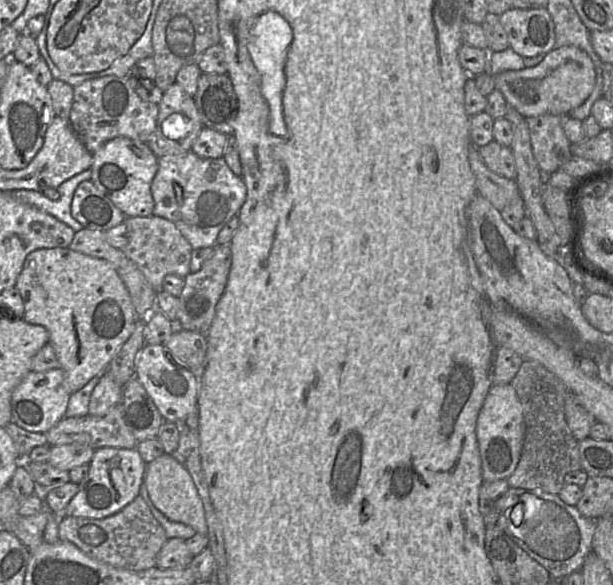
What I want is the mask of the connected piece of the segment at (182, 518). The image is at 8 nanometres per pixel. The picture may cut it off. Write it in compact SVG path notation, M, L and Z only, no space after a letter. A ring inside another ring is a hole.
M164 453L146 464L143 485L156 509L173 522L192 527L196 533L207 535L208 526L203 502L188 470L170 454Z

